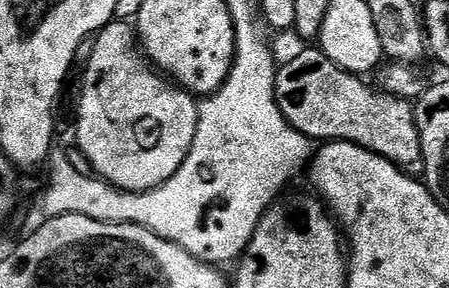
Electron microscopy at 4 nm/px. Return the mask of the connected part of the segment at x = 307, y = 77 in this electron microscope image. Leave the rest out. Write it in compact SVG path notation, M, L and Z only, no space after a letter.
M305 47L302 53L295 54L286 65L282 64L278 68L275 95L279 103L279 111L283 111L291 127L301 132L302 138L314 137L317 143L349 141L353 145L370 149L372 153L379 154L383 159L392 161L394 167L401 172L420 178L425 171L425 160L414 102L391 95L380 88L372 89L365 81L368 80L362 79L358 74L348 73L347 70L331 63L331 59L327 59L327 55L321 52L320 48Z

